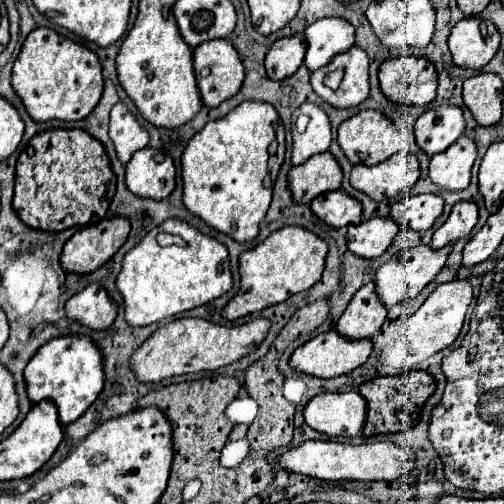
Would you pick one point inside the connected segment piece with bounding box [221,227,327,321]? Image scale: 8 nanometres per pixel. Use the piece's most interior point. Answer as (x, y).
(291, 260)

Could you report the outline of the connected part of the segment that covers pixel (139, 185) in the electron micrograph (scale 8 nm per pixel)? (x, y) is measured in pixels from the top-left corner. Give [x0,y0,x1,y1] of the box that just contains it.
[125,149,175,199]

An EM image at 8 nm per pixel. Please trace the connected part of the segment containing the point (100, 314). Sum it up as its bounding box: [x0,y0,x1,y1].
[65,283,117,331]

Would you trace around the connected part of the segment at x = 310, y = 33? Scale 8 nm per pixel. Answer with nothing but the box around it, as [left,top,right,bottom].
[303,17,355,73]

